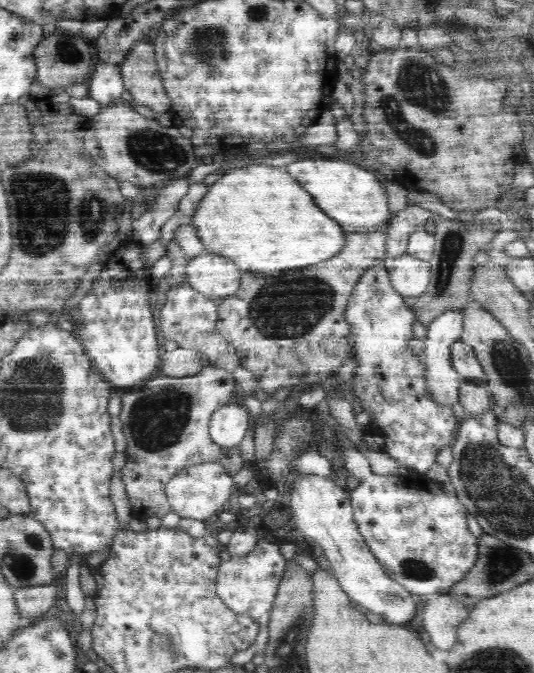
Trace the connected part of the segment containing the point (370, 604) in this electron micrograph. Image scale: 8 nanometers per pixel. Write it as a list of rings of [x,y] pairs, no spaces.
[[[297,476],[292,486],[290,505],[296,537],[311,545],[315,552],[324,553],[341,589],[351,600],[367,608],[368,612],[382,616],[383,624],[402,626],[406,622],[413,622],[418,614],[413,594],[392,579],[386,572],[386,566],[370,551],[353,519],[350,494],[336,485],[335,477]]]

